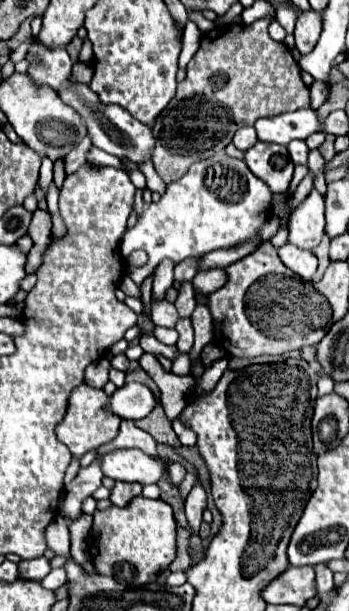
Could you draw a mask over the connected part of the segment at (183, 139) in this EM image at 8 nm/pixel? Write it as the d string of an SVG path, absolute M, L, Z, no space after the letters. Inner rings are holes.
M265 16L249 26L227 24L227 28L213 28L203 36L197 54L187 64L187 78L179 82L175 98L159 114L153 126L153 134L157 138L153 148L153 166L167 184L179 180L191 164L221 152L227 144L231 144L233 134L239 128L253 126L259 118L269 118L309 106L309 88L301 80L301 68L293 60L291 50L269 36L271 22L273 18Z

